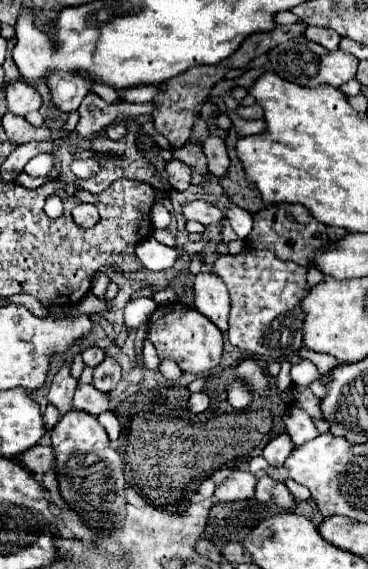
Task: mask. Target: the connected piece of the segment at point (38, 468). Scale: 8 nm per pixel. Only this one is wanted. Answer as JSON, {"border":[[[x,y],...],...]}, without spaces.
{"border":[[[33,446],[31,450],[23,452],[21,456],[17,456],[25,466],[29,466],[29,470],[39,478],[43,476],[45,472],[54,469],[55,457],[51,446]]]}

